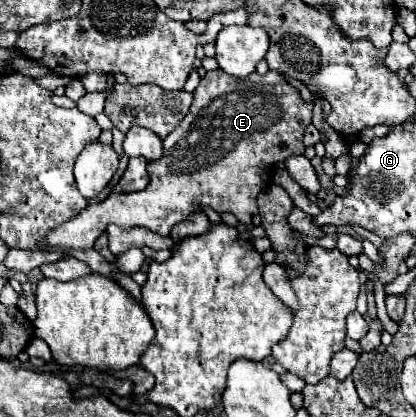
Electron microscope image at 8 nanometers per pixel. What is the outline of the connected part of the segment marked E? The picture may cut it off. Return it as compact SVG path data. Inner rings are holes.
M220 68L206 72L198 88L194 90L194 100L188 114L176 126L176 130L164 138L164 156L160 160L148 162L150 184L146 186L146 190L132 194L110 194L104 202L88 204L66 224L50 230L46 238L38 242L38 246L46 252L62 254L68 254L70 250L90 250L110 222L122 228L146 226L160 236L168 236L174 224L186 220L194 212L200 212L202 206L210 206L218 214L232 212L240 224L252 224L252 216L258 214L256 198L270 186L274 166L290 154L304 154L302 134L312 122L312 106L314 104L306 102L300 92L286 80L286 76L278 72L268 72L264 76L252 72L246 78L230 76Z

